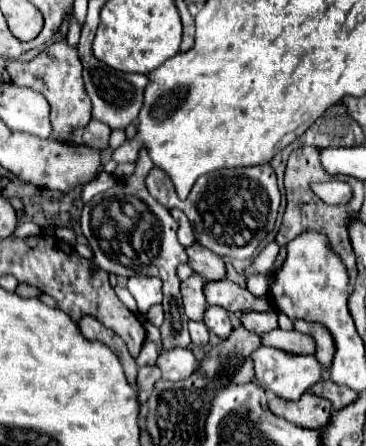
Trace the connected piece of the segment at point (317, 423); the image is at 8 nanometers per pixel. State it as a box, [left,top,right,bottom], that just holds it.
[269,392,331,430]

